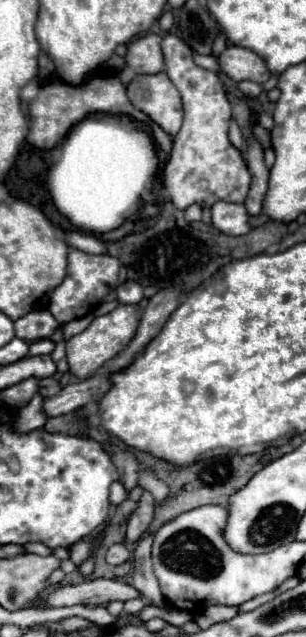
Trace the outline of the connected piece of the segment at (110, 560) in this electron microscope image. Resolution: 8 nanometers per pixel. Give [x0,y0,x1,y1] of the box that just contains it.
[106,543,130,565]

